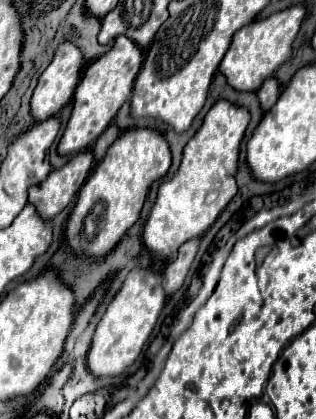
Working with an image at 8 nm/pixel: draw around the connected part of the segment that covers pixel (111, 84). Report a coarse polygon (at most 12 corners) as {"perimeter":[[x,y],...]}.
{"perimeter":[[118,37],[74,93],[60,155],[90,149],[130,97],[140,47]]}

